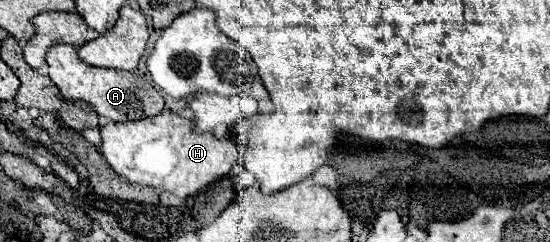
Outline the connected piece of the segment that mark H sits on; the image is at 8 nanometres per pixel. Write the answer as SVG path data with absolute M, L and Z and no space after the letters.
M162 111L156 117L106 123L102 131L102 155L110 167L130 183L168 191L176 197L190 197L216 179L228 175L242 159L232 139L218 139L212 133L192 131L194 121Z

